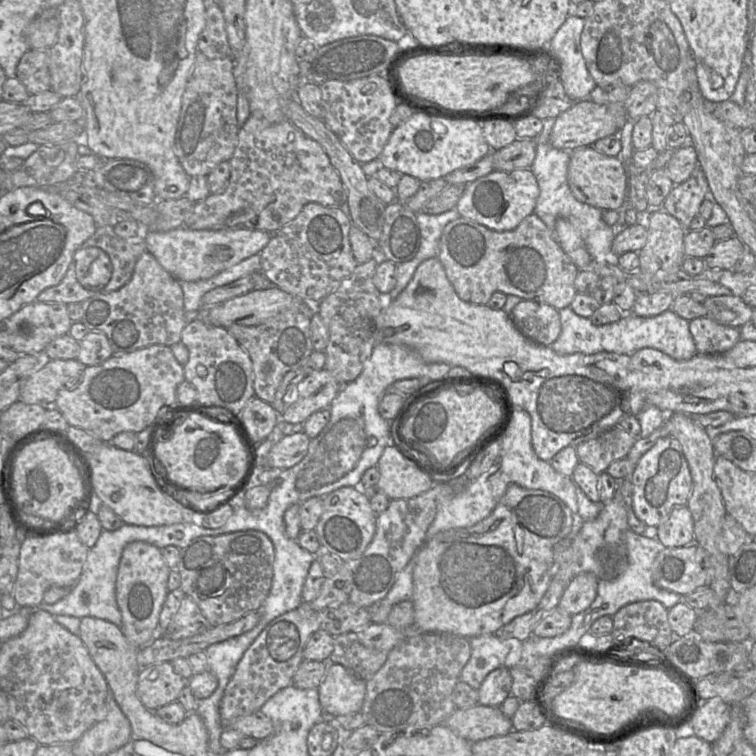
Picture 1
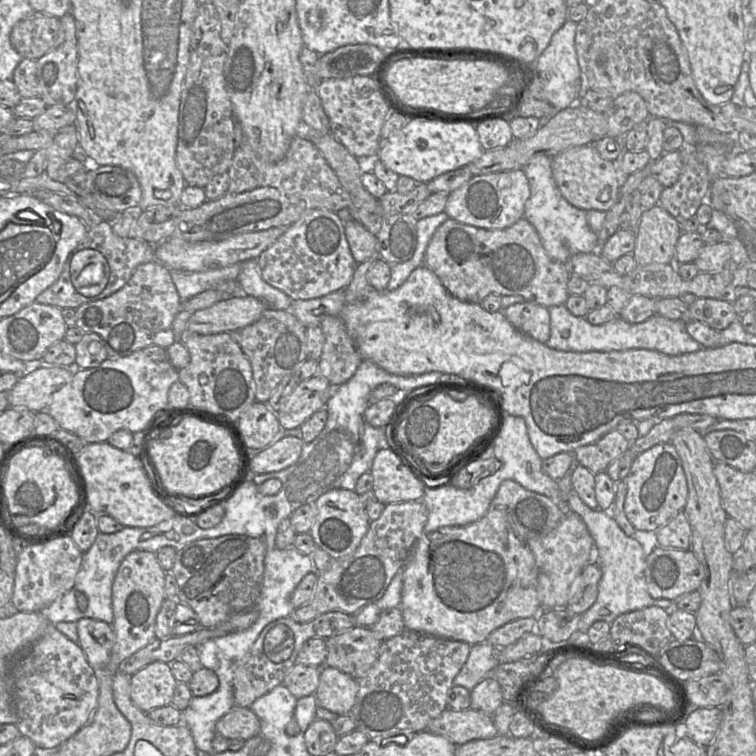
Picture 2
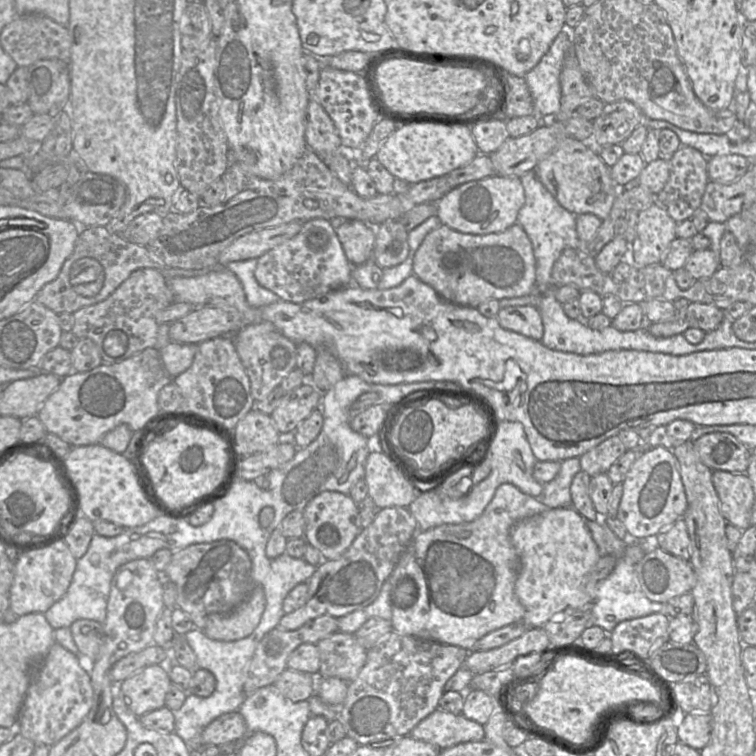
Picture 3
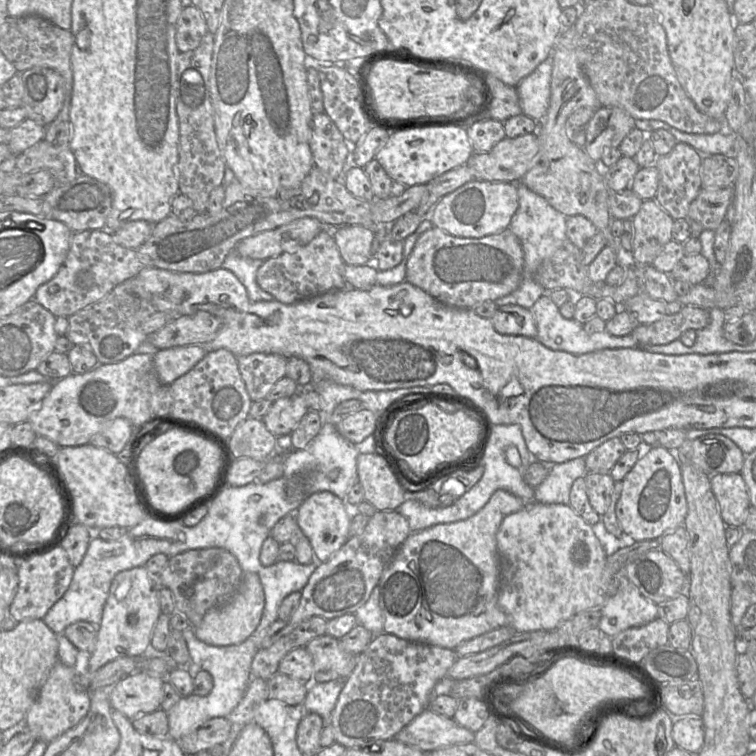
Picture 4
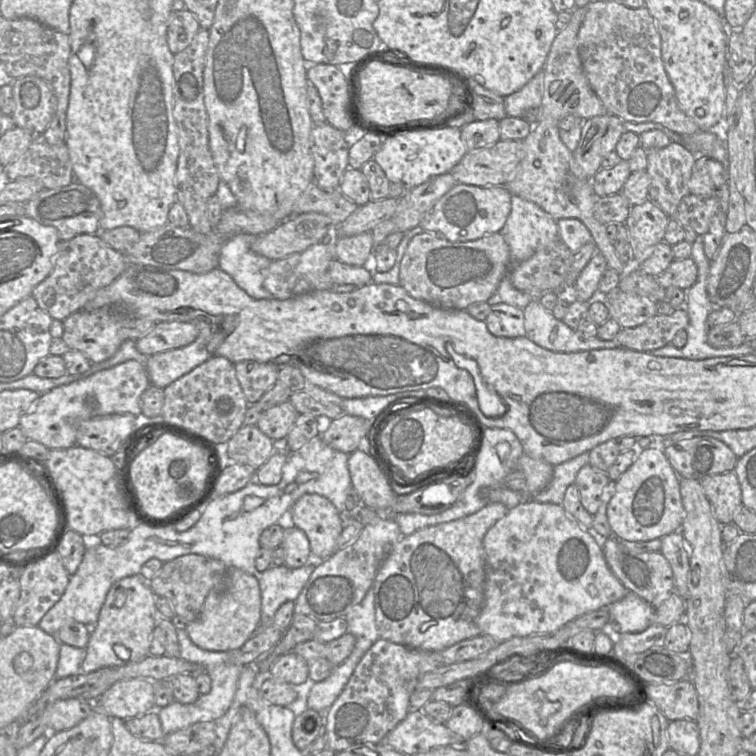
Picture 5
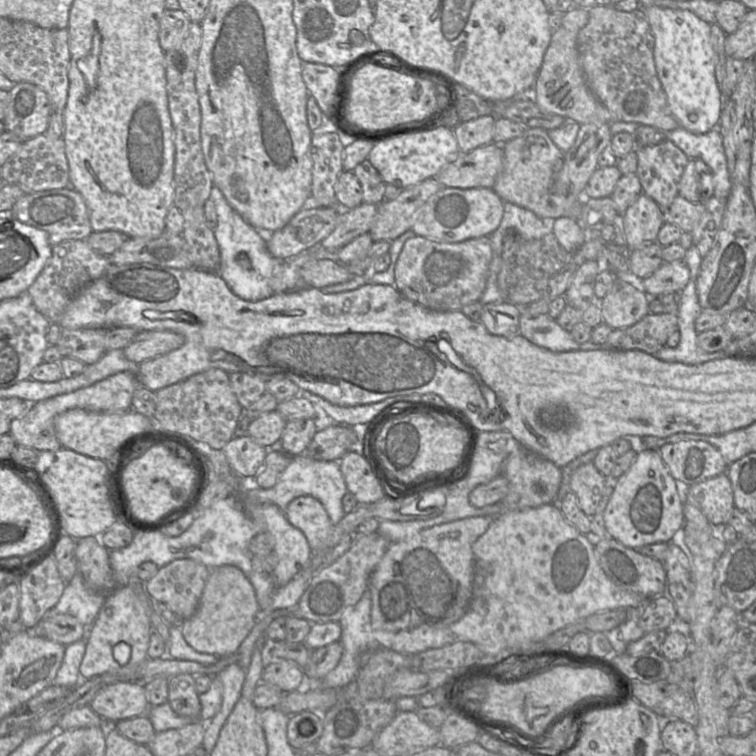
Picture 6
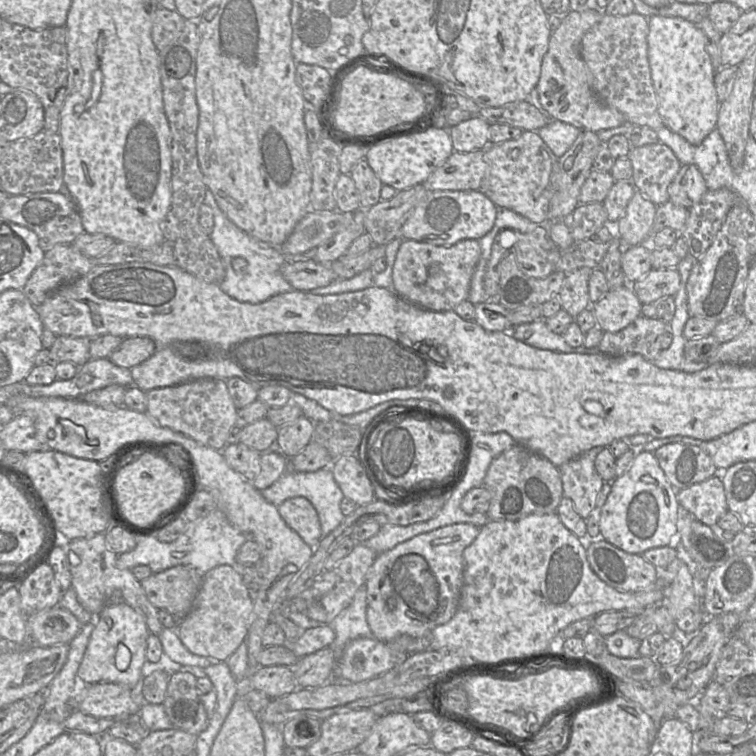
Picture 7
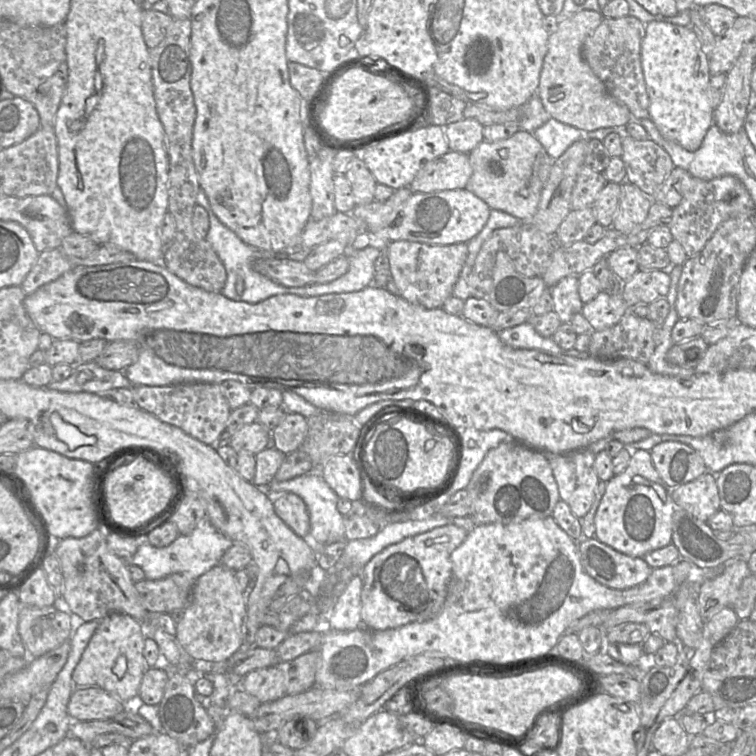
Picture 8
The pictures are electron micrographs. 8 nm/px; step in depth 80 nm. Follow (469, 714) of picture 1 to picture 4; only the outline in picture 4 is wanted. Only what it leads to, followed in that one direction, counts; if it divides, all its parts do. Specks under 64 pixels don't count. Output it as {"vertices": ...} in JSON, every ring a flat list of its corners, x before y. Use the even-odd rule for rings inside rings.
{"vertices":[[429,708,417,715,394,737,424,753,457,744,473,743,474,738,474,732,459,725,453,718]]}

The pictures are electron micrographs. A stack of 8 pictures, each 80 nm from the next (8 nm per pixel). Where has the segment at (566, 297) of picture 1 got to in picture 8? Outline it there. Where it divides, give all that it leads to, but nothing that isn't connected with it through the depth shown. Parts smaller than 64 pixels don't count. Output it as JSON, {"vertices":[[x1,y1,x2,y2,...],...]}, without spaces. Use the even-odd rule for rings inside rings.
{"vertices":[[398,240,390,242,387,246,390,276,395,282,398,294,408,302,427,309,441,308,453,295,467,256,467,243,428,245]]}

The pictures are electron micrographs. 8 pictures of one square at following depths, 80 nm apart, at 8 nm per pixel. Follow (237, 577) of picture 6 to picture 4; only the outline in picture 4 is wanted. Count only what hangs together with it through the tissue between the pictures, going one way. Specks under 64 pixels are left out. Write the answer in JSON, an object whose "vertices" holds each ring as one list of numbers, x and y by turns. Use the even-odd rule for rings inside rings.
{"vertices":[[243,573,242,581,234,596,220,607,211,608,194,628,196,637,213,646,229,646,245,641,257,628,265,606,265,594,256,573]]}

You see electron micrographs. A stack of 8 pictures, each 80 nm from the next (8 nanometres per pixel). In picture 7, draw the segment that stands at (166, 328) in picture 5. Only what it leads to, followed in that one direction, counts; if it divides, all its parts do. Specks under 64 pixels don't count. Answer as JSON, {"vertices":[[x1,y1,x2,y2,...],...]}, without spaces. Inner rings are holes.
{"vertices":[[129,337,124,338,108,358,117,366,131,369,150,358,155,349,155,342,149,337]]}

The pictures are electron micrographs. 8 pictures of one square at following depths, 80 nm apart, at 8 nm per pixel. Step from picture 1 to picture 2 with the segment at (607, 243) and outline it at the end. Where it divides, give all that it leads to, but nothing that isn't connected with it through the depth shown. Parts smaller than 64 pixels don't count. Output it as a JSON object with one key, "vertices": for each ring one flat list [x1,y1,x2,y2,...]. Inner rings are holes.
{"vertices":[[536,155,523,168,531,192,525,205,524,218,538,232,547,254,556,262,566,263,575,254,597,252,598,240,597,234,588,225,587,211,574,207,561,195,552,175,552,158]]}

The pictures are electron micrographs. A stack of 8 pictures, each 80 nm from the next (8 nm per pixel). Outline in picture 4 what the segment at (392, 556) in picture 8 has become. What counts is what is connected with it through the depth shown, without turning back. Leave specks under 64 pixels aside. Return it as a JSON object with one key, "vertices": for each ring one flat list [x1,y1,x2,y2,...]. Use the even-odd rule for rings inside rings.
{"vertices":[[498,489,472,517,412,532,378,583,384,632,416,643,454,649,465,641,508,625,498,605,501,563,496,533,503,519,527,502]]}

